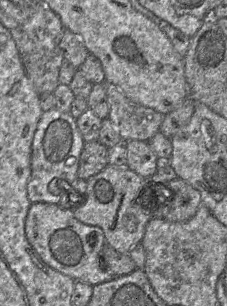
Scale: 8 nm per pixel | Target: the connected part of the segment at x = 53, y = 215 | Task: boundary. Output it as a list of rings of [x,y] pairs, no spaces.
[[[32,203],[25,220],[25,234],[45,264],[75,281],[95,286],[116,278],[105,270],[101,260],[101,251],[106,243],[103,230],[78,221],[73,210],[62,209],[58,204]]]

